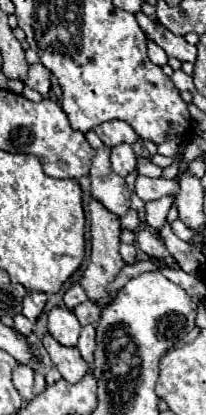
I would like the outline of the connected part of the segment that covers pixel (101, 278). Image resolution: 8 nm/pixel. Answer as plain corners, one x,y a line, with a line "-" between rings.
94,197
88,203
90,207
90,235
92,235
92,253
90,253
90,265
84,269
80,285
84,287
86,295
98,303
108,303
114,299
114,295
106,293
106,285
118,275
118,271
124,267
124,261
118,253
118,245
120,245
120,217
114,215
112,211
108,211
100,201
96,201

